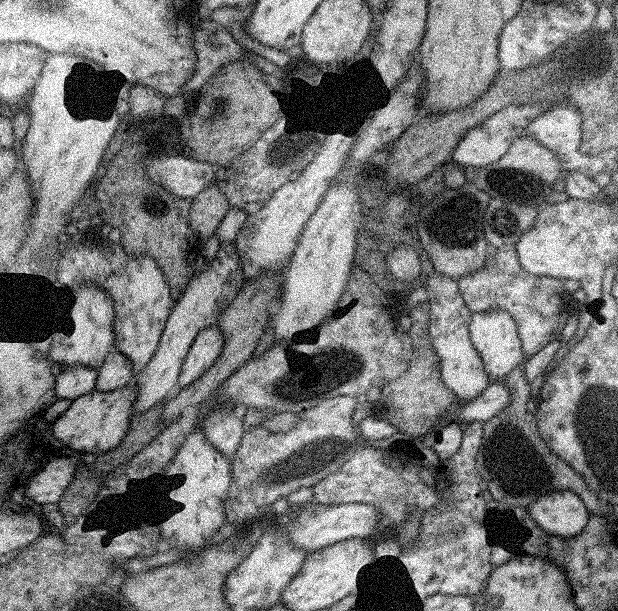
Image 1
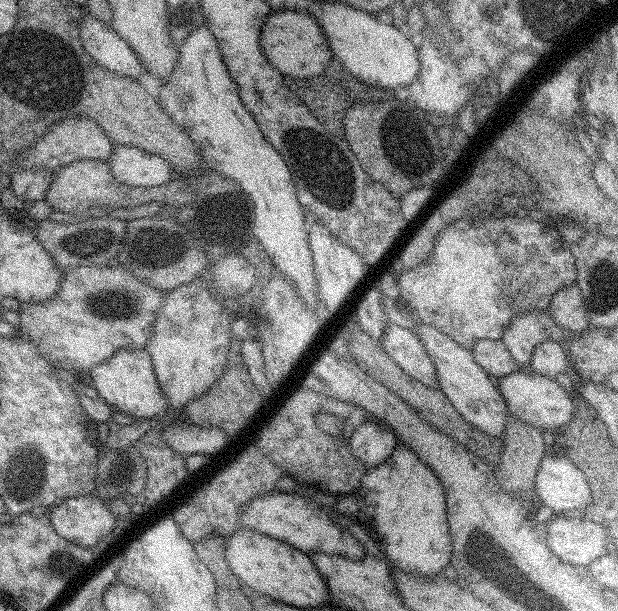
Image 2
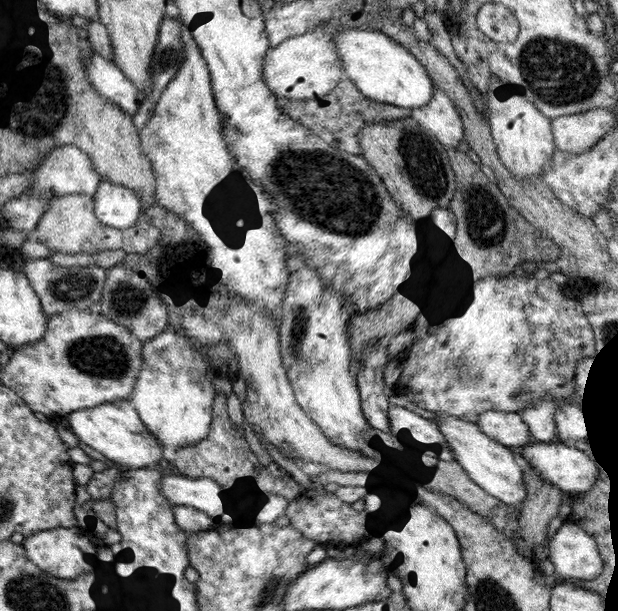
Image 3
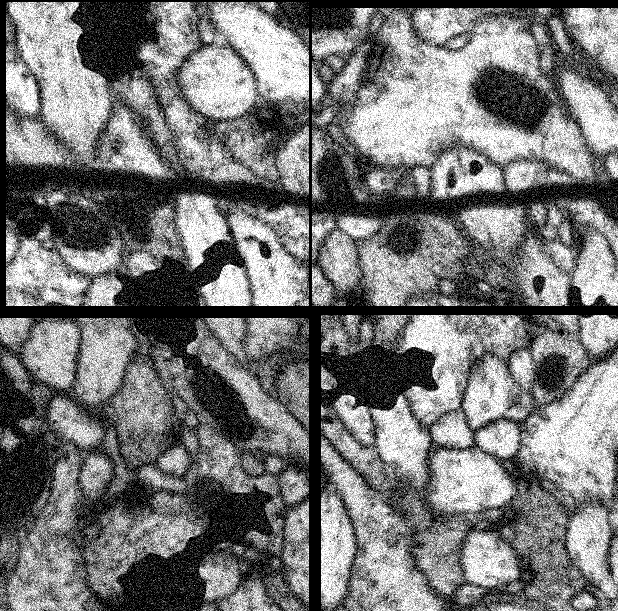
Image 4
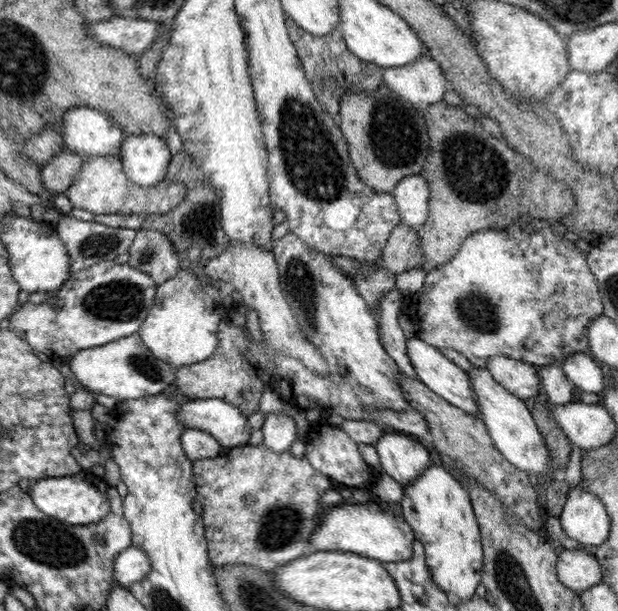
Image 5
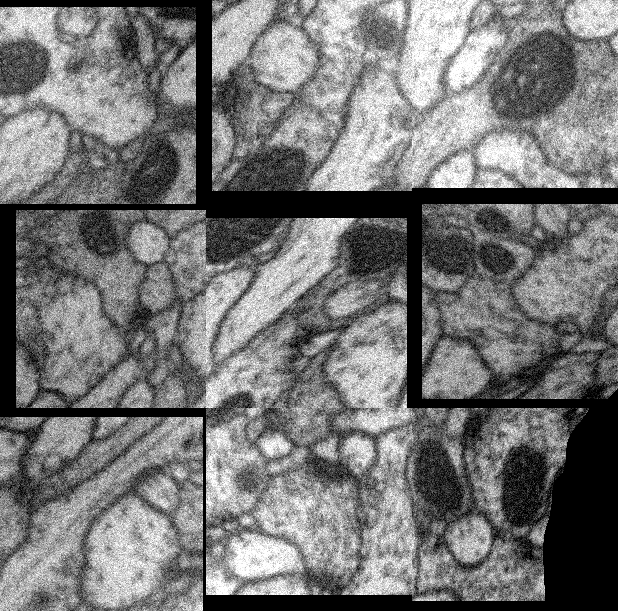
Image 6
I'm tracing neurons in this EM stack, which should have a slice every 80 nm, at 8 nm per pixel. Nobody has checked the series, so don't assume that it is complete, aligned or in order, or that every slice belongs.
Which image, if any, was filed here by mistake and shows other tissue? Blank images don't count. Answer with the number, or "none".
none

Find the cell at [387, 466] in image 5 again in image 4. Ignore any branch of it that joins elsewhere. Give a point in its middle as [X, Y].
[295, 485]

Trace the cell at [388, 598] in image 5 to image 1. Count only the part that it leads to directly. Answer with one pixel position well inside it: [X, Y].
[326, 577]

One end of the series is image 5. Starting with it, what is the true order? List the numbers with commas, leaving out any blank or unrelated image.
5, 3, 2, 6, 4, 1

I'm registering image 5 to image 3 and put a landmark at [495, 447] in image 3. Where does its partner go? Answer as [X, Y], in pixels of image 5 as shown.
[508, 398]

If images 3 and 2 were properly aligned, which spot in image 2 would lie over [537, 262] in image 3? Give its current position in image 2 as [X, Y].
[520, 198]

